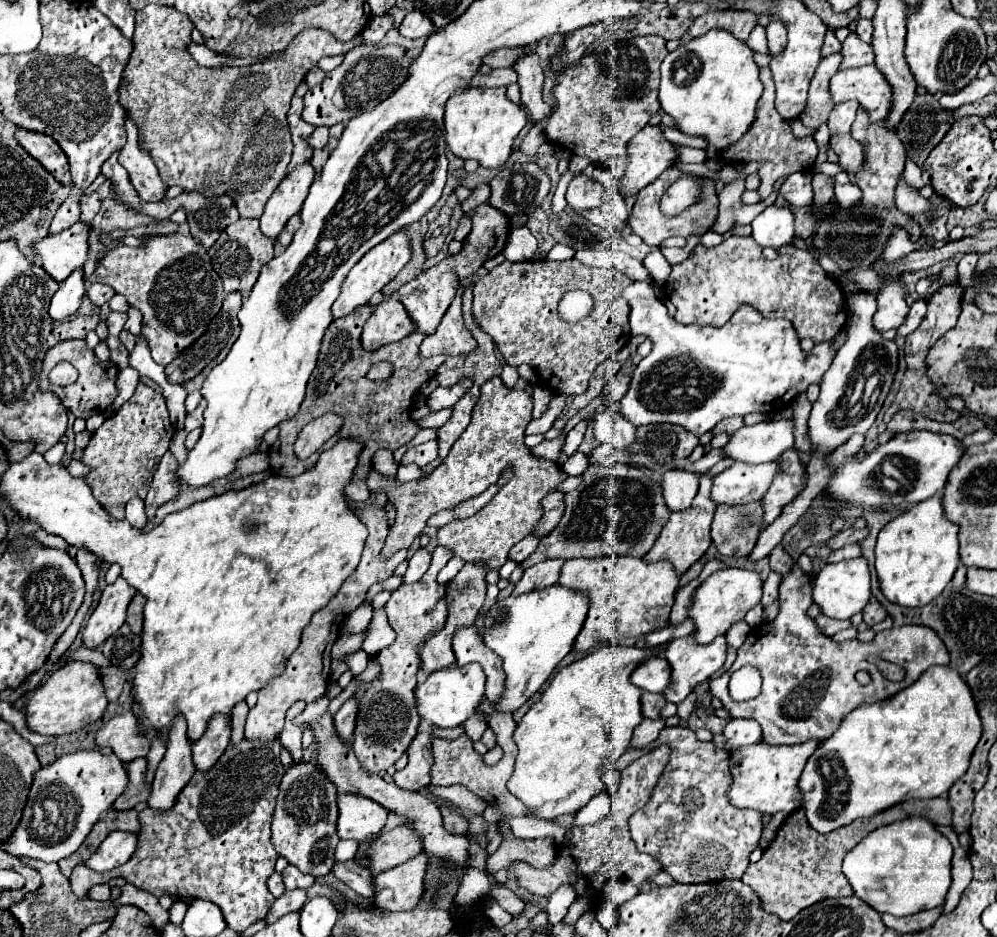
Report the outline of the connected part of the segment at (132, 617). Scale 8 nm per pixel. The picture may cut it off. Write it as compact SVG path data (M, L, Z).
M136 595L132 599L132 603L130 603L130 607L128 607L126 621L130 623L130 627L132 627L134 633L142 633L142 623L144 623L142 613L144 613L144 605L146 605L146 597L144 595Z

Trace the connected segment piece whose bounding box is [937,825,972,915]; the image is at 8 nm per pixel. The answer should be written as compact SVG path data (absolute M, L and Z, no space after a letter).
M945 826L937 828L940 833L948 838L954 847L954 855L952 859L952 883L946 896L944 907L942 907L942 915L946 915L954 909L954 905L958 905L962 891L966 889L966 883L972 881L972 865L968 859L968 847L960 843L960 837L954 832L952 827Z

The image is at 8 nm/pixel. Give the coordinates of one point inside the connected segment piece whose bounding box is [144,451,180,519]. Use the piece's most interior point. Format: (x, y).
(164, 488)

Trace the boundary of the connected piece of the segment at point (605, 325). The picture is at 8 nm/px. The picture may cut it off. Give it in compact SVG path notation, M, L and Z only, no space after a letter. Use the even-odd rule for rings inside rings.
M566 259L566 261L522 261L522 263L512 263L504 261L498 267L494 267L486 277L478 279L474 285L474 305L472 313L478 325L492 337L499 353L506 359L508 365L522 365L528 363L532 369L536 367L536 379L540 385L546 389L552 389L552 393L562 393L562 395L580 395L588 389L588 379L592 377L594 369L606 359L616 355L630 337L624 337L628 333L628 305L620 297L620 289L624 283L616 279L618 275L608 275L608 279L592 281L588 275L588 265L580 263L578 259ZM570 289L582 289L592 293L596 301L596 309L590 317L576 325L566 325L558 317L558 301L560 297L570 291Z

